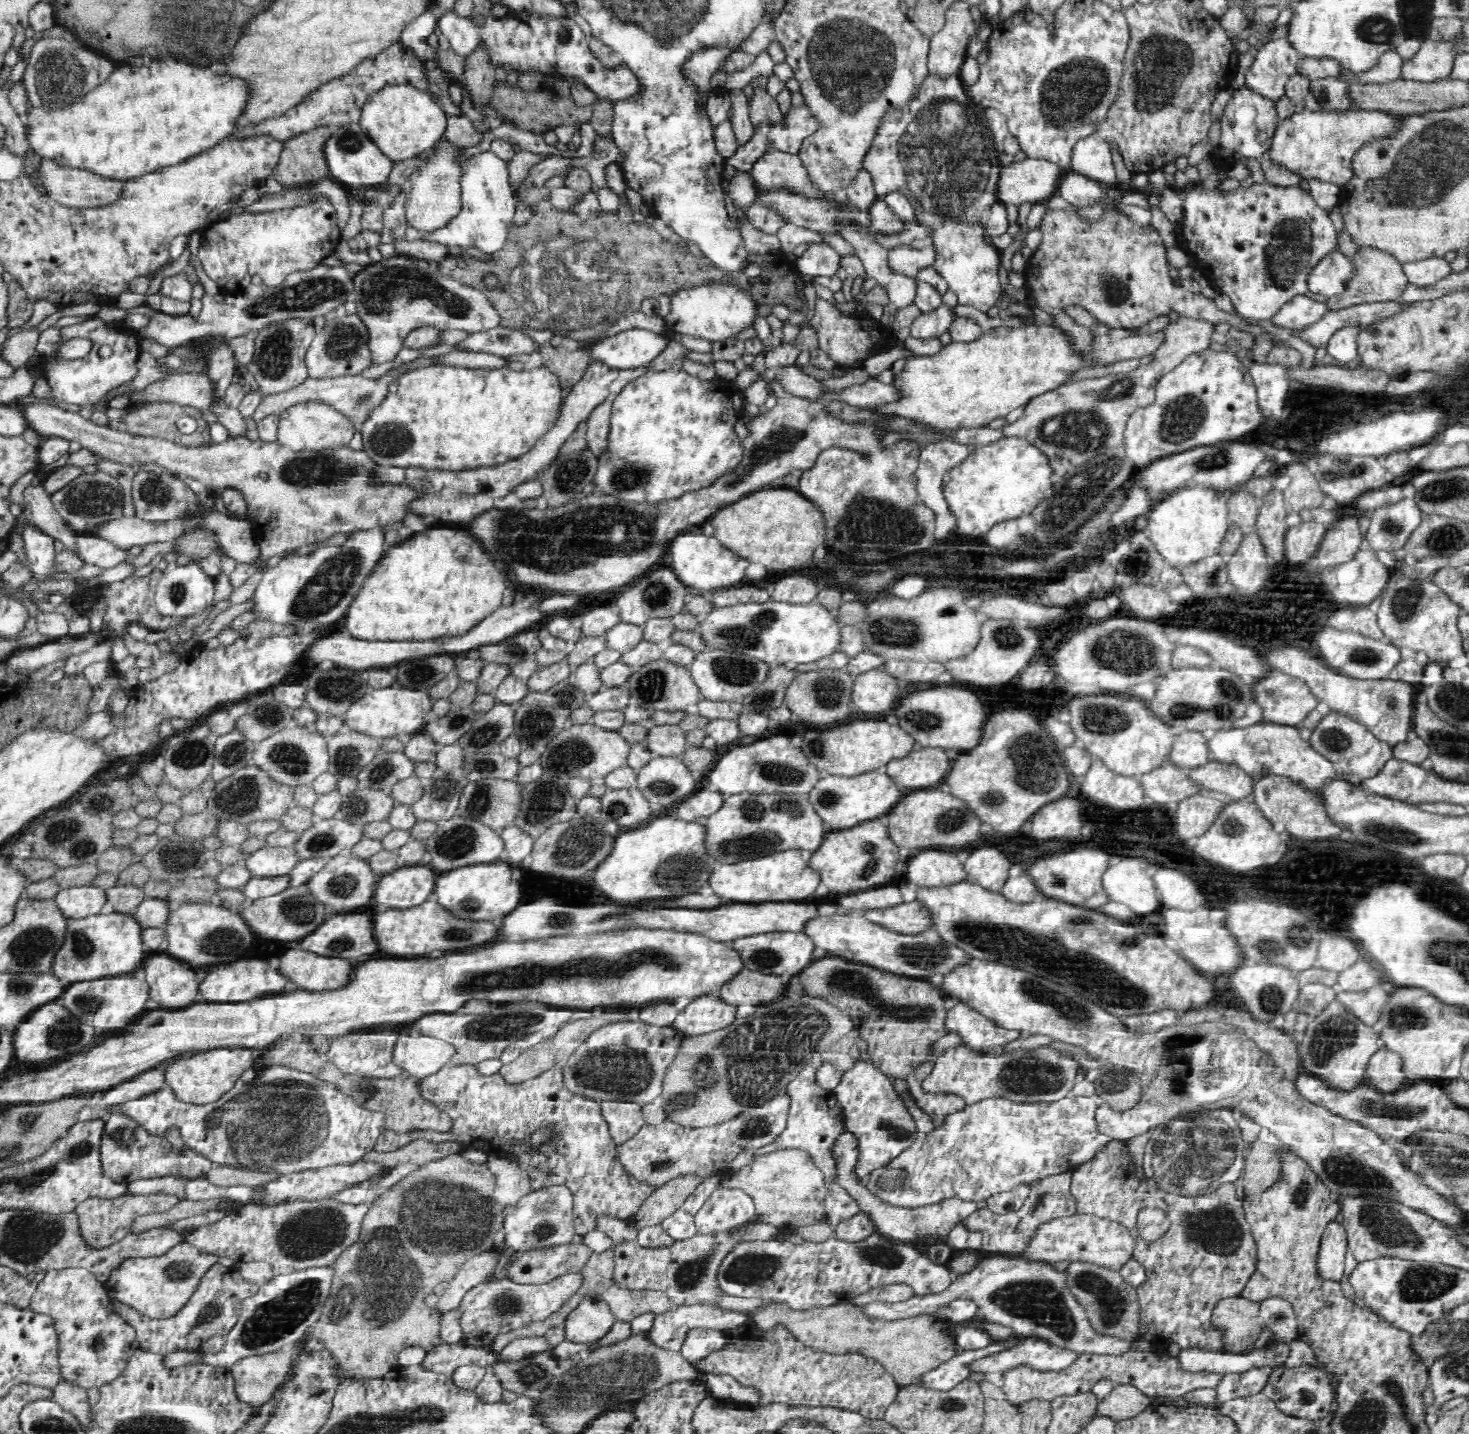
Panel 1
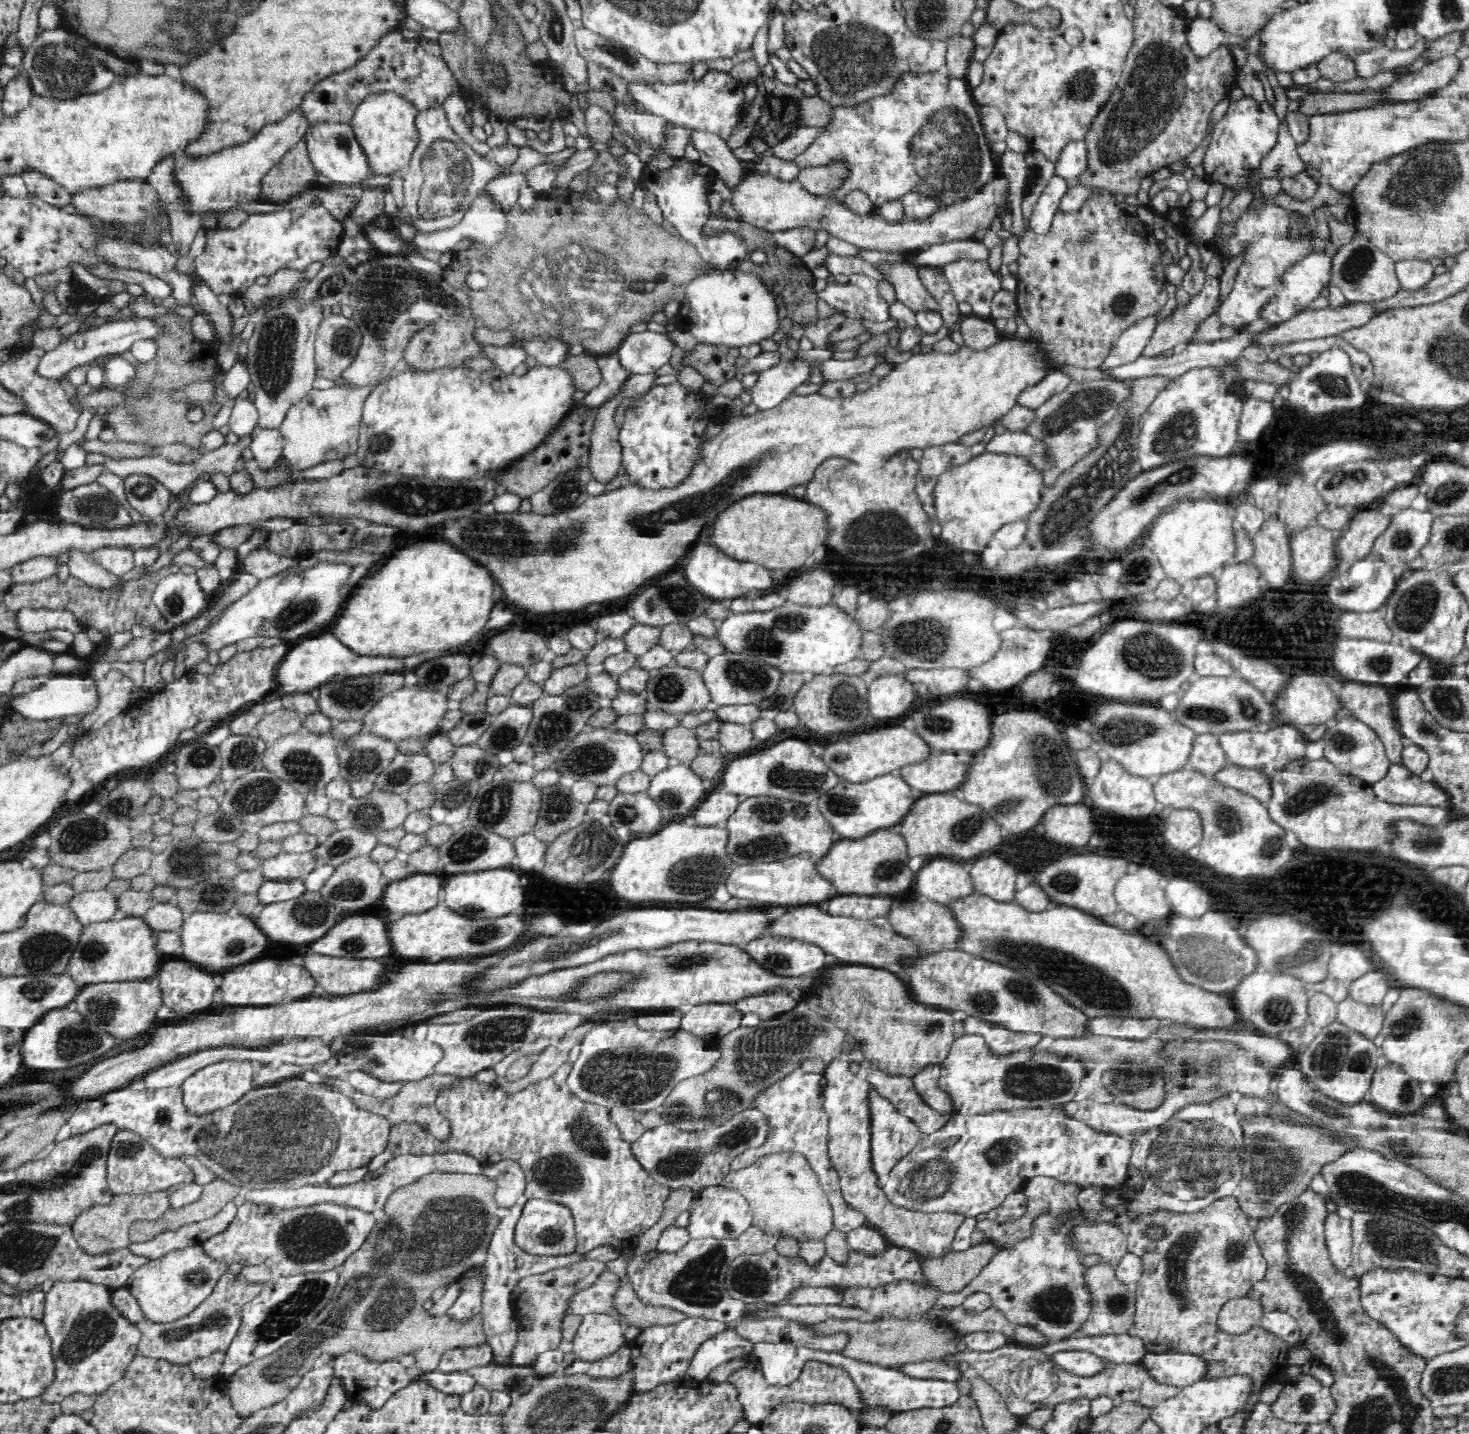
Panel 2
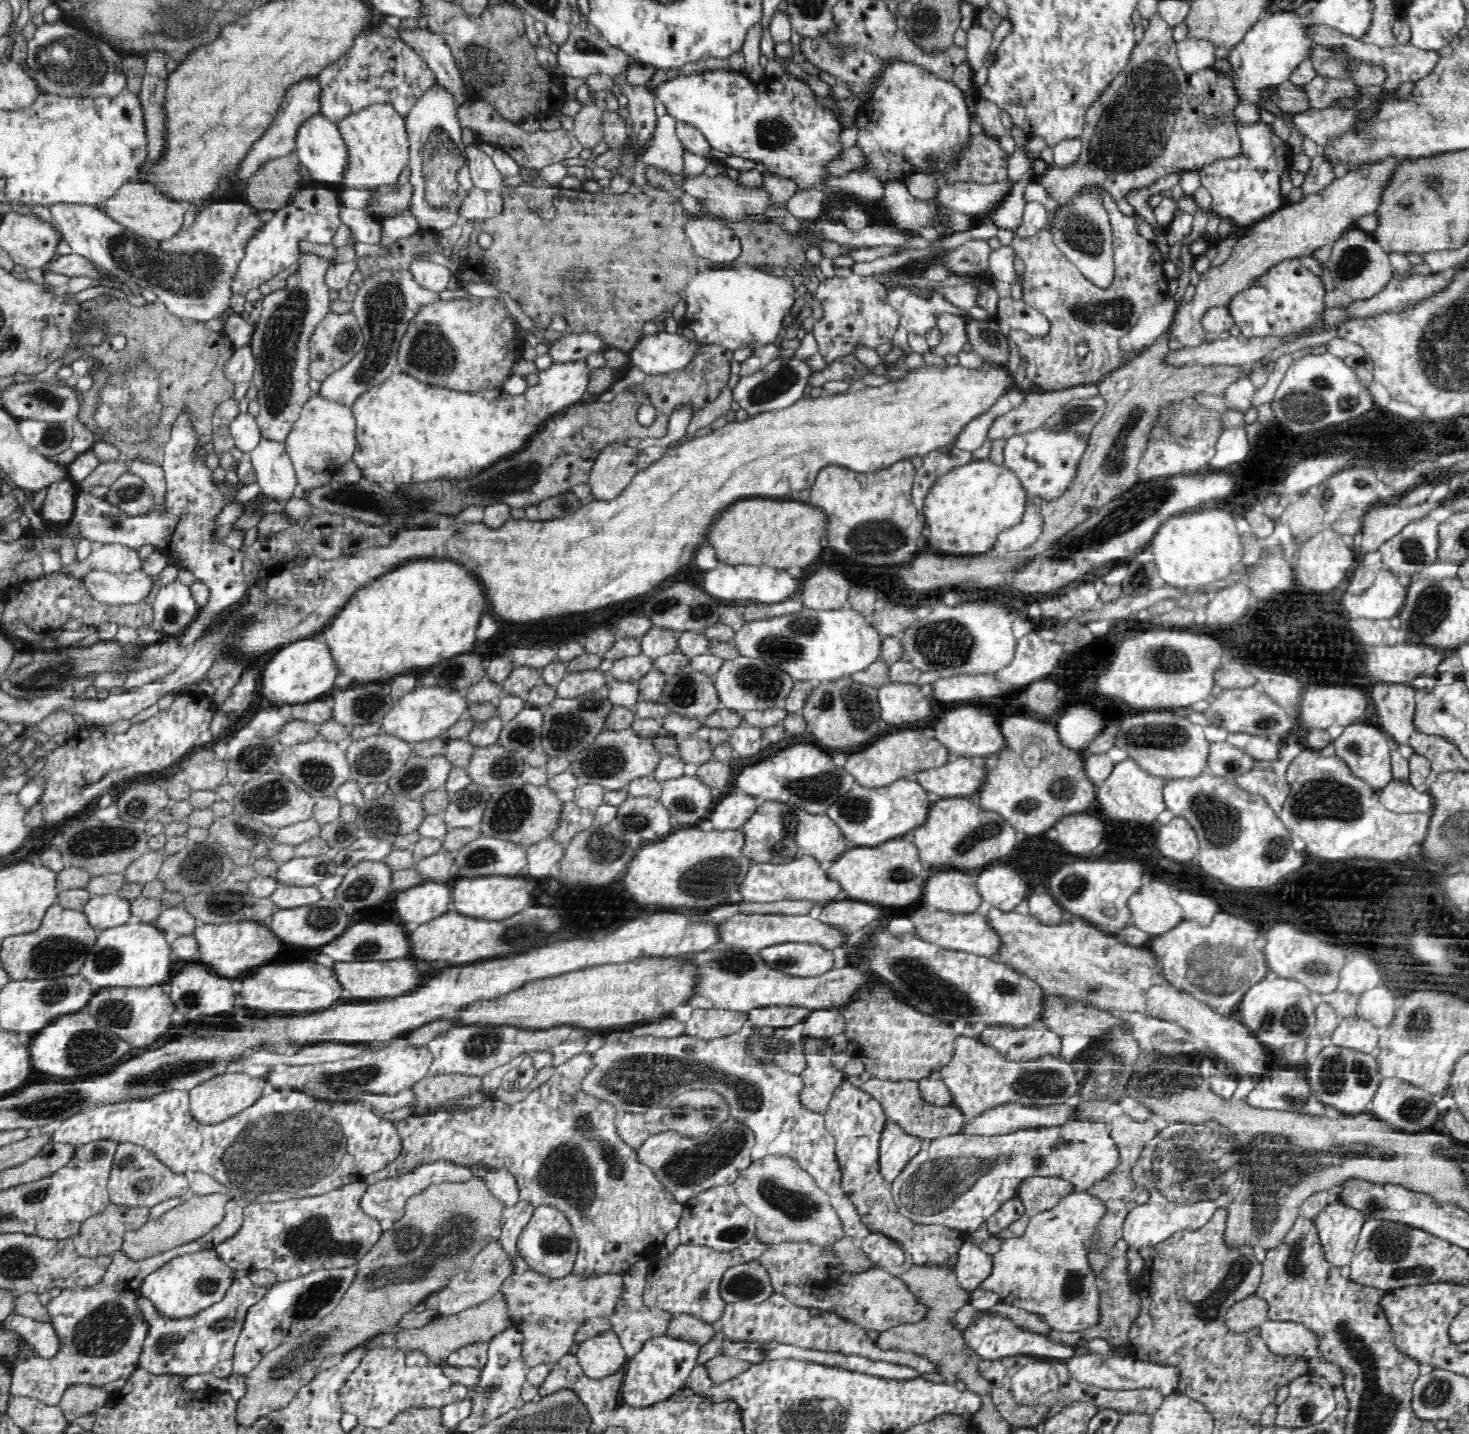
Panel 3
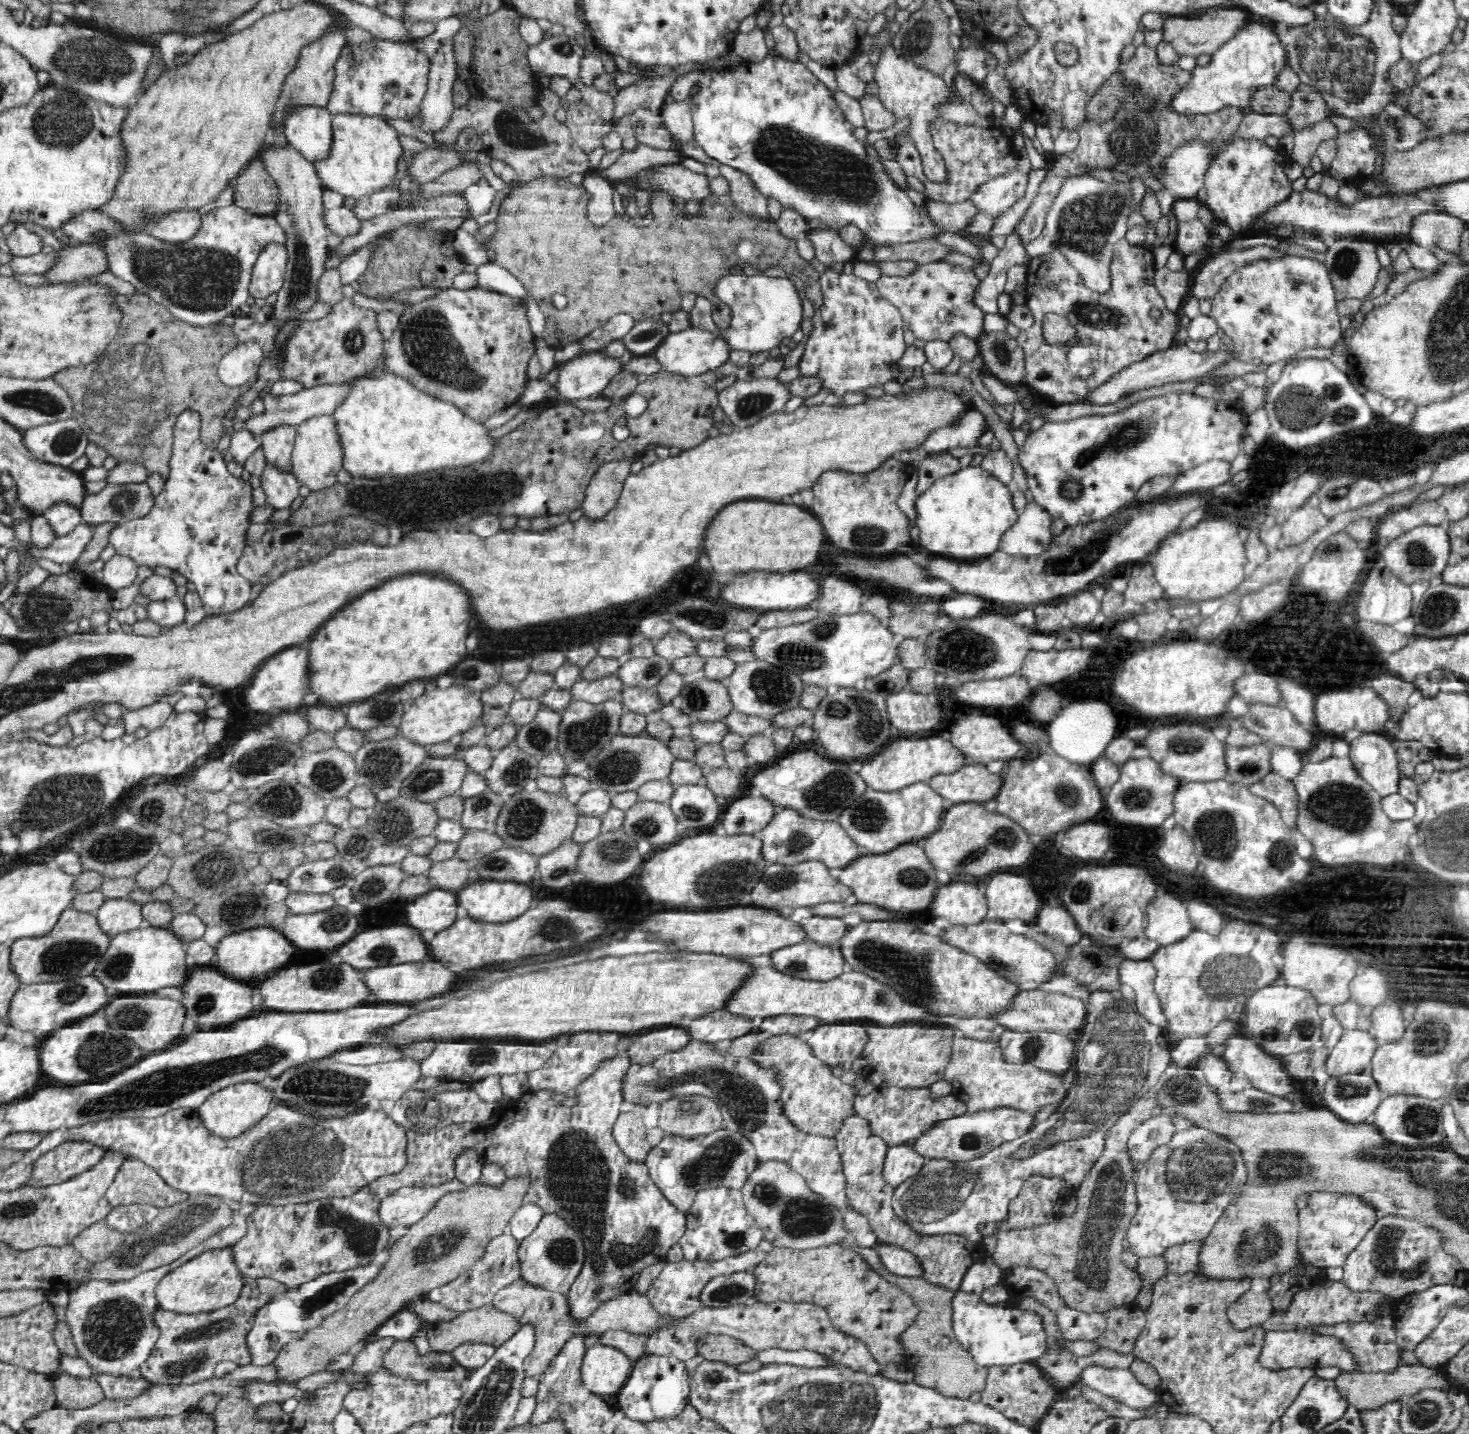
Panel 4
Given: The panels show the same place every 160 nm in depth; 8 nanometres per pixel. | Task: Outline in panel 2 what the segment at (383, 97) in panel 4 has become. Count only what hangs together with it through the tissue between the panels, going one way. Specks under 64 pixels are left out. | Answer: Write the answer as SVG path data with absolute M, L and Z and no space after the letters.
M399 30L381 38L378 46L374 46L360 62L356 62L348 70L330 74L315 84L302 99L299 110L309 126L324 122L349 124L353 122L357 107L366 97L384 91L406 95L410 101L416 103L419 111L444 106L445 101L457 94L468 111L479 110L487 116L493 115L483 95L477 92L472 94L463 87L442 56L429 54L422 48L422 44L415 39L404 38Z

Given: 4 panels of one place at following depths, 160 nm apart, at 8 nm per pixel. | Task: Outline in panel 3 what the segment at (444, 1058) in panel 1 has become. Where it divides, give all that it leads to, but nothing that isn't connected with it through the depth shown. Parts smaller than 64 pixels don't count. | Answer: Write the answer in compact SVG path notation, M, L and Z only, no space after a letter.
M408 1036L390 1039L380 1050L365 1052L336 1060L335 1062L317 1063L314 1068L306 1066L289 1066L279 1064L271 1068L264 1077L267 1090L294 1090L308 1094L319 1100L332 1102L356 1100L363 1092L373 1094L398 1094L399 1090L410 1089L416 1082L429 1075L434 1055L427 1046L408 1043Z

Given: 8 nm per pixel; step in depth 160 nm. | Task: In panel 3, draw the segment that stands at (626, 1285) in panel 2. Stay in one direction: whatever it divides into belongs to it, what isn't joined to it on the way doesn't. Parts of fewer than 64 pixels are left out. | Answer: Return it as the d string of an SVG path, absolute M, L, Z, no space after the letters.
M675 1314L667 1319L665 1334L669 1337L696 1341L702 1346L712 1340L715 1330L710 1324L704 1324L699 1318L689 1314Z

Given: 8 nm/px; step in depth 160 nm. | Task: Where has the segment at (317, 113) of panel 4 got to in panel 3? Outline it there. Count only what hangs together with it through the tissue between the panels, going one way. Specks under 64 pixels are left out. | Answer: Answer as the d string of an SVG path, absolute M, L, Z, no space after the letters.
M316 114L304 122L304 125L298 130L296 152L302 164L310 171L313 180L319 185L338 188L342 182L346 181L345 175L350 166L349 149L338 124L333 121Z

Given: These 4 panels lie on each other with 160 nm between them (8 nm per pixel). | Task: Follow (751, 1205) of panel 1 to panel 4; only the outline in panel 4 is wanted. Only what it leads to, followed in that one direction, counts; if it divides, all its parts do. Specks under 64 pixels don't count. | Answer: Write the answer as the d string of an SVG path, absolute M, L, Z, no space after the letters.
M720 1187L700 1191L694 1197L692 1207L685 1214L686 1230L678 1243L683 1250L684 1258L688 1260L715 1261L733 1257L754 1248L764 1239L758 1223L748 1215L744 1207L740 1189Z

